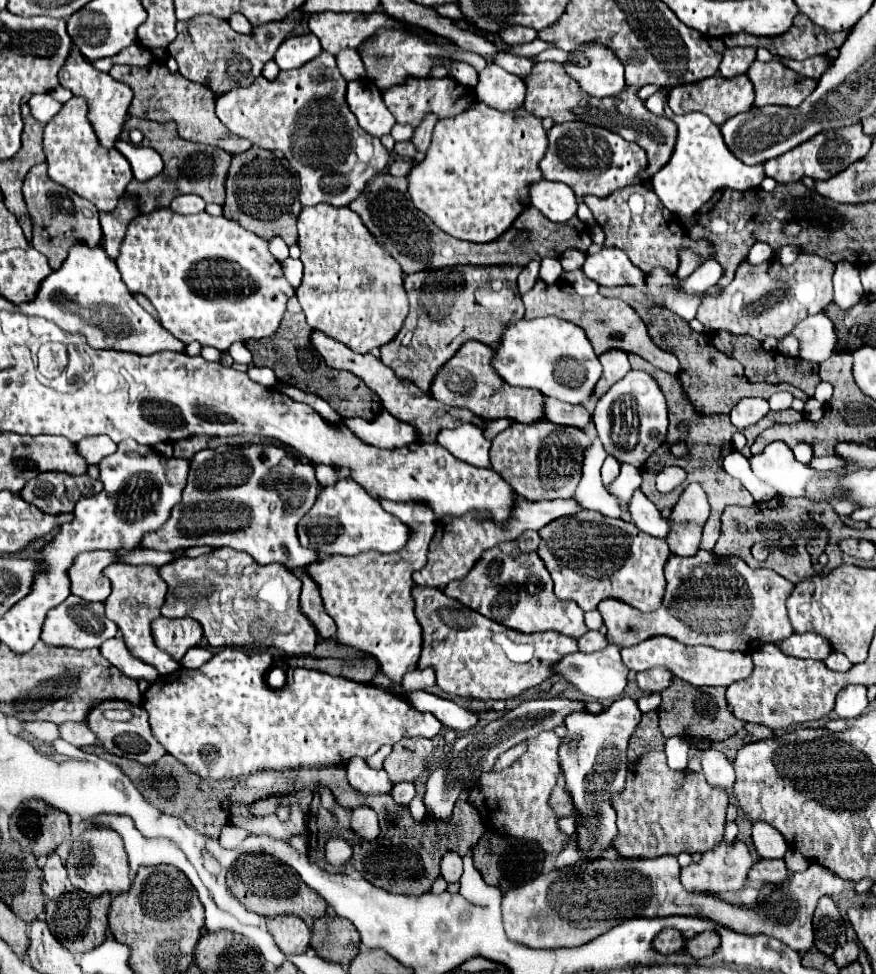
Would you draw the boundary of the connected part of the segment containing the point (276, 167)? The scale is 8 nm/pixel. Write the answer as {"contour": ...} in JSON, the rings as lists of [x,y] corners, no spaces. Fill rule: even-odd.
{"contour":[[[250,147],[240,155],[232,155],[232,165],[226,179],[226,201],[224,217],[238,221],[244,229],[254,231],[262,239],[280,235],[288,245],[296,243],[298,229],[296,219],[300,215],[298,201],[298,177],[292,173],[290,165],[274,157],[272,151]]]}

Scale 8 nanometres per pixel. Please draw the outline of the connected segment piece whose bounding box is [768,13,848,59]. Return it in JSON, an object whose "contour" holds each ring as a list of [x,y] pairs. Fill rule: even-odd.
{"contour":[[[798,13],[792,27],[776,37],[770,37],[770,51],[776,57],[790,57],[790,59],[808,59],[812,55],[828,53],[830,49],[838,49],[848,31],[828,33],[816,27],[806,15]]]}

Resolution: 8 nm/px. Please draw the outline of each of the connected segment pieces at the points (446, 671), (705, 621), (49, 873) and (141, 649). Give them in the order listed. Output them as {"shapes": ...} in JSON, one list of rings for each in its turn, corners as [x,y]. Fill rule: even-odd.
{"shapes":[[[[414,585],[412,587],[412,597],[416,601],[416,619],[422,625],[422,655],[418,661],[418,669],[432,669],[436,675],[436,685],[450,695],[458,695],[458,697],[472,697],[472,699],[510,699],[510,697],[518,697],[522,691],[530,689],[530,687],[538,687],[540,683],[544,683],[550,673],[548,673],[548,665],[560,661],[564,655],[568,653],[576,653],[576,639],[570,639],[566,635],[560,635],[556,631],[544,631],[544,633],[532,633],[532,635],[524,635],[506,627],[500,627],[500,623],[494,623],[490,619],[486,619],[484,615],[472,611],[470,607],[464,607],[460,601],[450,599],[448,595],[444,595],[440,589],[434,587],[420,587]],[[502,633],[506,635],[512,643],[530,643],[534,645],[534,659],[528,663],[512,663],[502,647],[496,641],[496,635]]],[[[698,551],[694,557],[670,557],[666,563],[668,575],[668,593],[664,597],[664,605],[652,613],[640,613],[636,607],[618,601],[604,599],[598,605],[598,611],[604,617],[604,625],[608,627],[608,641],[620,647],[632,647],[644,639],[666,635],[684,645],[710,645],[714,649],[734,651],[738,647],[756,649],[762,643],[776,643],[792,635],[792,625],[786,615],[786,599],[792,593],[792,583],[770,569],[750,569],[740,557],[720,557],[710,551]]],[[[56,853],[48,855],[48,861],[44,865],[44,879],[42,879],[44,895],[48,899],[60,897],[66,891],[66,885],[68,885],[68,875],[62,859]]],[[[112,563],[104,569],[104,575],[112,583],[112,593],[104,601],[106,615],[108,619],[116,621],[130,653],[138,657],[140,661],[154,665],[160,675],[170,675],[172,671],[180,669],[180,663],[176,663],[170,655],[164,655],[164,651],[160,651],[152,639],[150,625],[154,619],[160,617],[160,607],[166,597],[166,583],[160,579],[158,567],[152,567],[152,565],[134,567],[134,565],[124,565],[124,563]]]]}

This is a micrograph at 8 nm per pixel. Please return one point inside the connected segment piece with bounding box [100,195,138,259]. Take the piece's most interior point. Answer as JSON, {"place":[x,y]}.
{"place":[114,224]}

